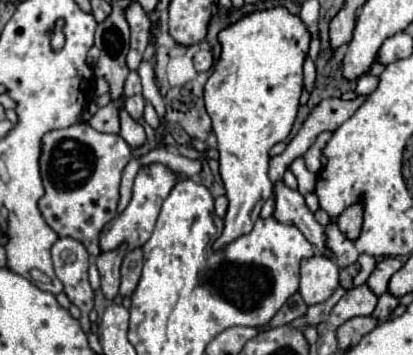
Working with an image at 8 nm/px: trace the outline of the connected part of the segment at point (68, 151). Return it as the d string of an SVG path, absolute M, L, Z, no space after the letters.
M87 122L47 132L41 138L41 178L45 194L39 200L41 216L57 232L79 240L91 256L99 256L99 232L117 214L119 182L131 150L117 134L93 130Z

